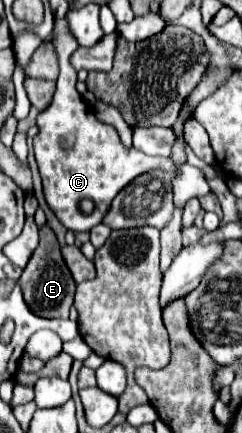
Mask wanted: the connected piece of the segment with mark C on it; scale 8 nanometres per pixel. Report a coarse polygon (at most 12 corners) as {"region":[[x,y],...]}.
{"region":[[68,21],[60,75],[38,113],[34,155],[64,227],[90,231],[152,169],[178,205],[208,195],[200,169],[124,147],[76,91]]}

